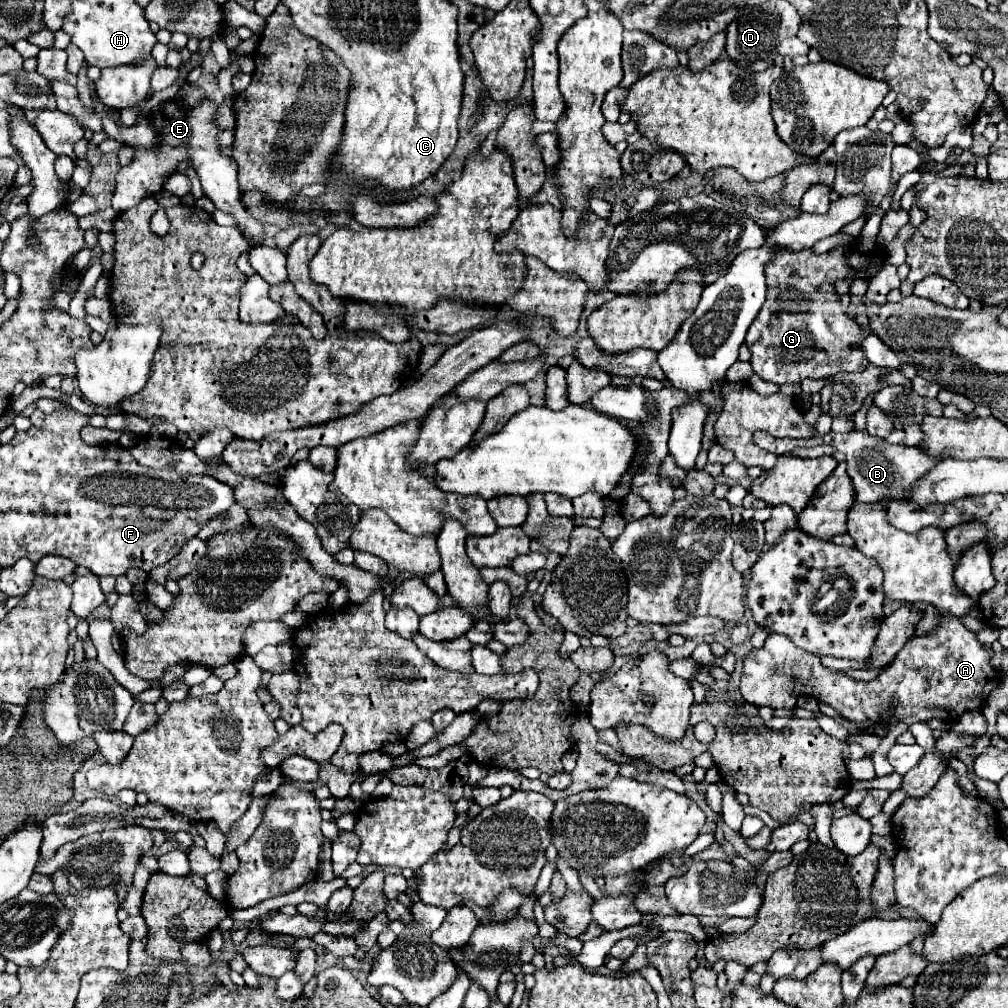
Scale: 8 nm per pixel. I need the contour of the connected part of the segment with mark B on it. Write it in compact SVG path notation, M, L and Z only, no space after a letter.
M830 431L822 437L822 441L846 455L848 475L852 479L858 503L876 503L882 499L900 501L904 499L904 495L908 495L908 487L912 487L912 483L918 483L938 463L938 459L924 455L920 447L888 445L884 439L872 437L864 431L850 431L850 433Z

